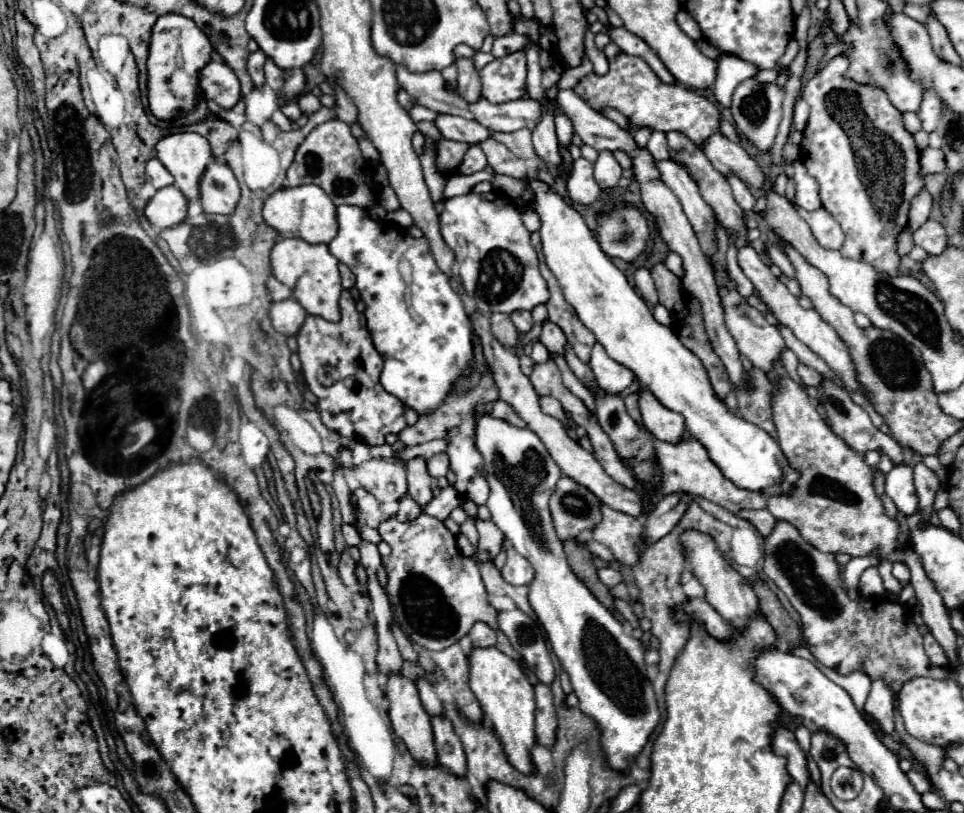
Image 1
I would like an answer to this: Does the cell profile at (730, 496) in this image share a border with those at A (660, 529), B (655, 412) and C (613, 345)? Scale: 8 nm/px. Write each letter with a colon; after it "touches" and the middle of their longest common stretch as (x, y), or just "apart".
A: touches (679, 491)
B: touches (668, 442)
C: touches (723, 473)

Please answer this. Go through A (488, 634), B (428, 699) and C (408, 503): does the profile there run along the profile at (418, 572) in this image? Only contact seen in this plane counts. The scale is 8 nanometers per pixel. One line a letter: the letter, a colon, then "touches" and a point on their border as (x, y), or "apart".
A: touches (483, 622)
B: apart
C: touches (407, 520)

